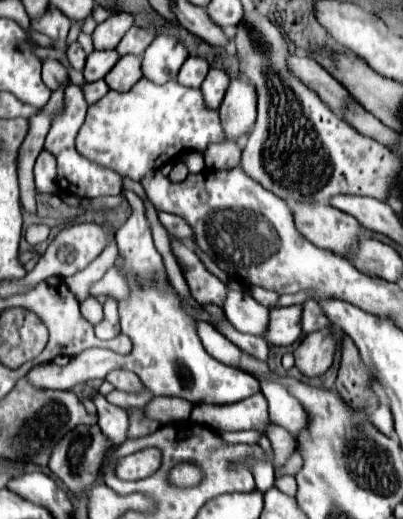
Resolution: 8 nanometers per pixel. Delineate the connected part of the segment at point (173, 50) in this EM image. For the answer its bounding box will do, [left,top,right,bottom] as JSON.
[142,35,188,83]

